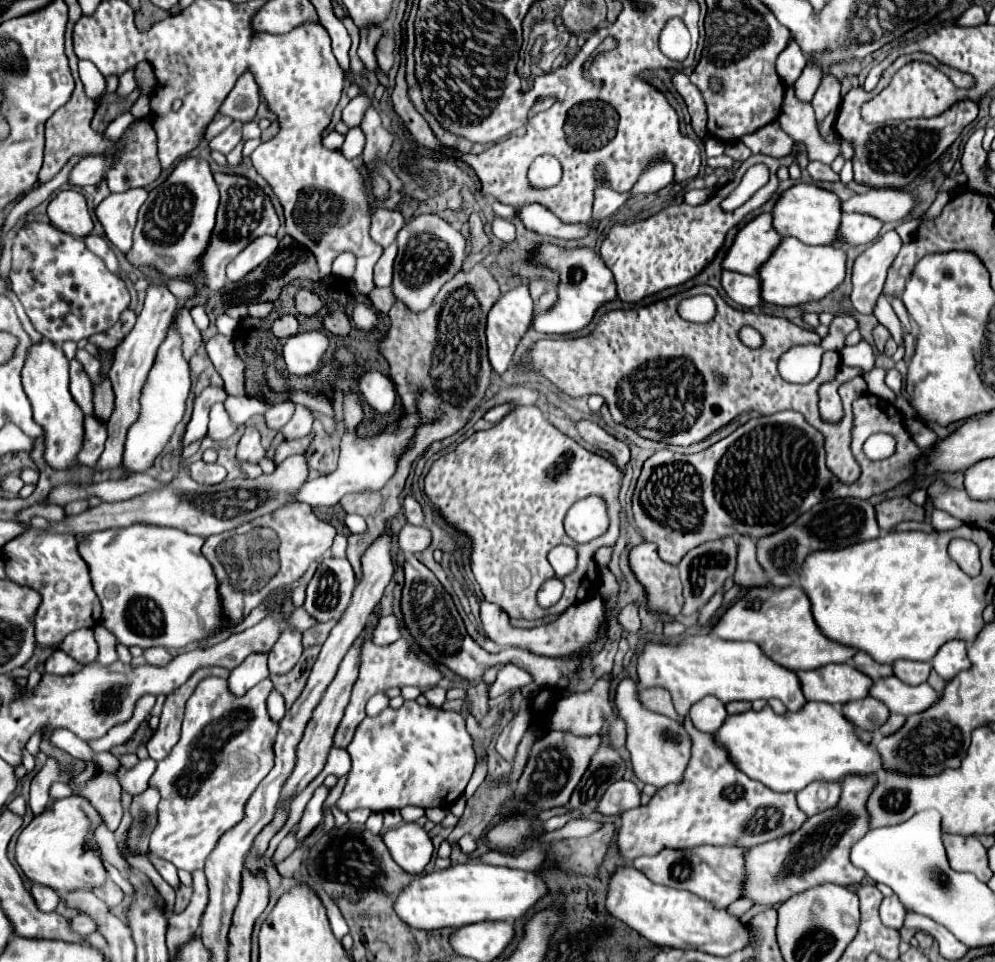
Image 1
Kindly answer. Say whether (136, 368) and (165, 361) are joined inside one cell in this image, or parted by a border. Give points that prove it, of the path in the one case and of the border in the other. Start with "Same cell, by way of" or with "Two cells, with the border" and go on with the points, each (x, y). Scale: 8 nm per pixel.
Two cells, with the border (140, 408), (141, 389), (145, 386), (146, 376), (149, 374), (150, 368), (153, 367), (157, 349), (165, 340), (166, 332), (172, 323)

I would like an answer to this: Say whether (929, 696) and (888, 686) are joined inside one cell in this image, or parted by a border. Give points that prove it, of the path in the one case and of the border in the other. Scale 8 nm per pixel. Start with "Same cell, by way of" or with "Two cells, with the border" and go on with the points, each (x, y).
Same cell, by way of (907, 692)

